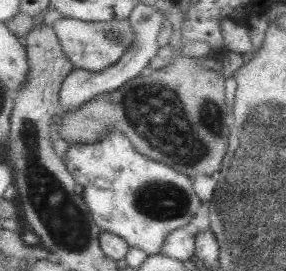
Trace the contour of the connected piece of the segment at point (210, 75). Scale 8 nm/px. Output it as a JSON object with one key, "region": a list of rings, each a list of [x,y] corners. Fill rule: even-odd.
{"region":[[[177,51],[161,69],[149,69],[125,81],[120,87],[94,97],[78,109],[64,113],[58,119],[58,138],[68,143],[90,144],[106,139],[108,131],[120,131],[140,155],[166,164],[178,173],[194,179],[196,175],[215,175],[226,153],[230,129],[224,123],[228,105],[224,98],[224,78],[221,72],[205,68],[199,58],[180,55]]]}

